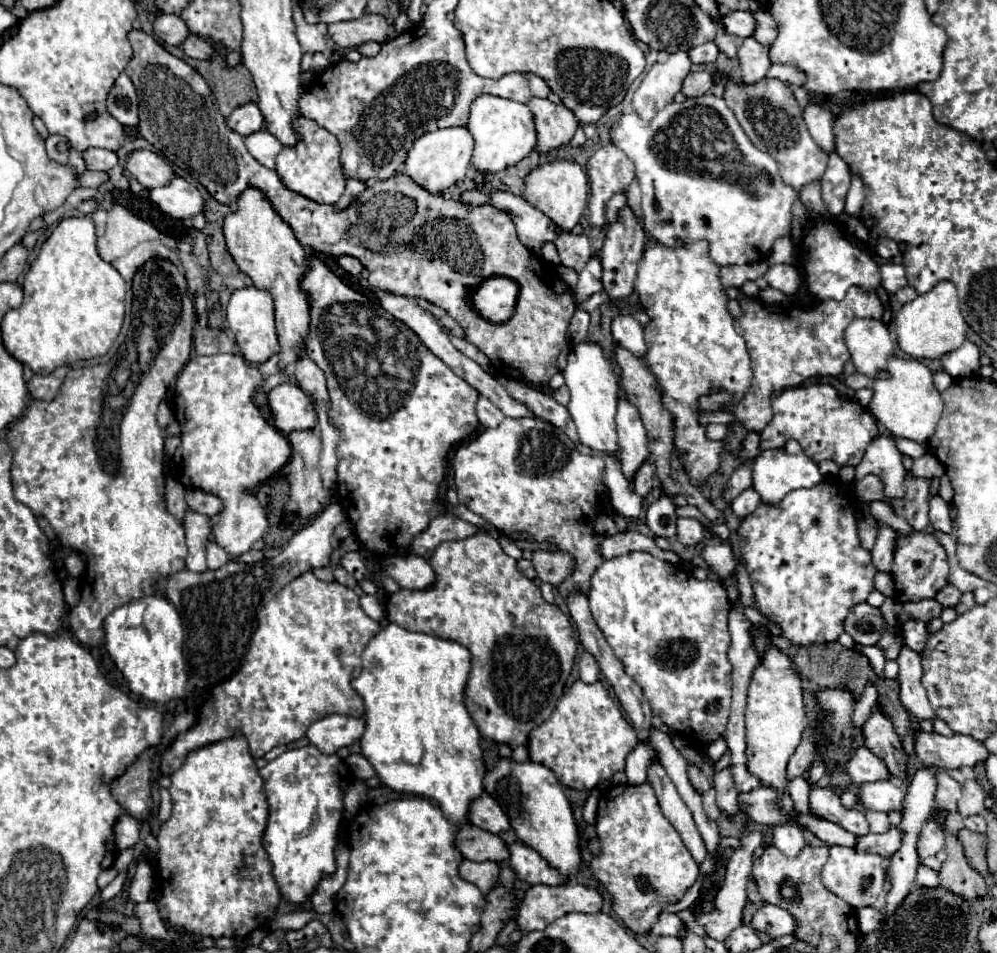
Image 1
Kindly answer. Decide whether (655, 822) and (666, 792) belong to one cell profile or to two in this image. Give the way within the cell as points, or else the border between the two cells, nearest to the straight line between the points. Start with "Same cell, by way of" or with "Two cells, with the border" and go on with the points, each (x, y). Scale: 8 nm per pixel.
Two cells, with the border (647, 781), (655, 791), (665, 818), (669, 820), (673, 828), (681, 835), (683, 844), (685, 844), (687, 850), (691, 852), (691, 856), (700, 865)

